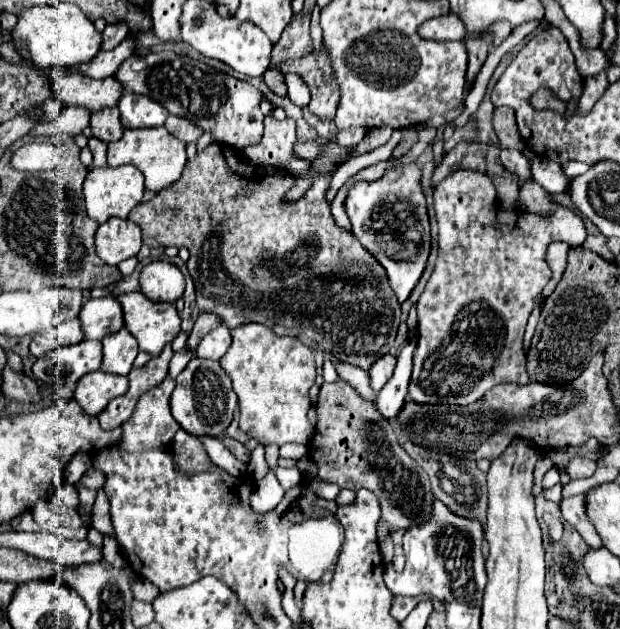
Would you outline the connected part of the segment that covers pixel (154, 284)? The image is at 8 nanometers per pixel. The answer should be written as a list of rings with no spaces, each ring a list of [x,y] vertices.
[[[150,262],[140,274],[140,288],[154,302],[176,302],[184,294],[184,276],[170,262]]]

